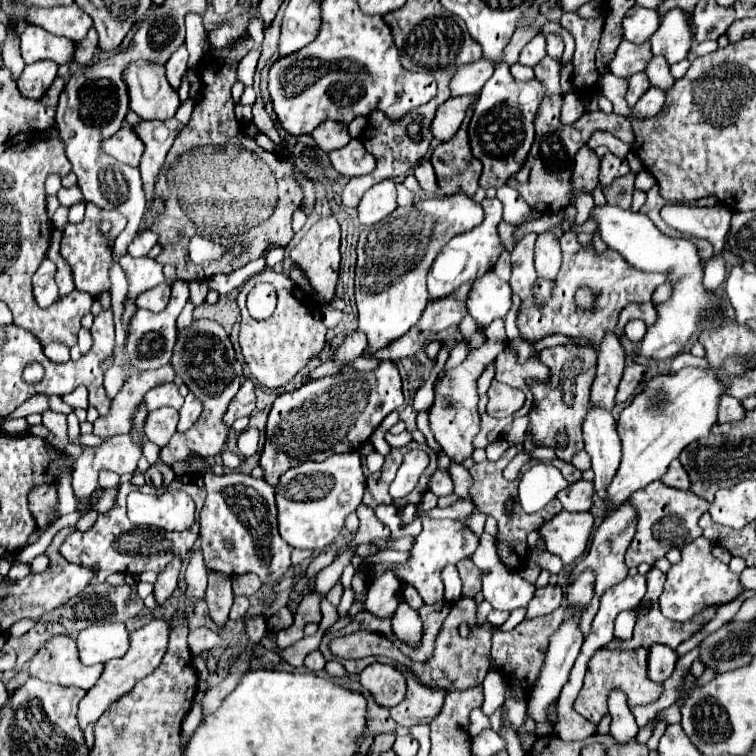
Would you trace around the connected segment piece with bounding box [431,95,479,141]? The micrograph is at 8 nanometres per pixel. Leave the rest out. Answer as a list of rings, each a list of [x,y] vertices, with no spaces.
[[[463,95],[463,97],[451,97],[447,99],[431,125],[431,131],[435,135],[435,139],[439,141],[449,141],[449,137],[453,137],[461,125],[461,121],[465,119],[465,113],[469,107],[475,105],[479,95]]]

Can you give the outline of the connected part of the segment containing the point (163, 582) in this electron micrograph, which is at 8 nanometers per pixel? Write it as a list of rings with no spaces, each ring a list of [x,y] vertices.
[[[179,555],[173,557],[171,563],[167,563],[167,567],[159,573],[157,581],[155,581],[155,599],[157,603],[165,603],[167,597],[175,591],[177,581],[179,581],[179,569],[181,569],[181,559]]]

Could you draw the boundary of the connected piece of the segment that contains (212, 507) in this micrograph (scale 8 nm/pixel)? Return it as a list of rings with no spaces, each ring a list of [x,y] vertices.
[[[229,472],[224,475],[205,473],[203,479],[207,487],[207,499],[200,513],[200,540],[202,553],[205,555],[205,567],[219,571],[227,577],[255,573],[265,585],[277,583],[291,567],[291,561],[289,561],[291,547],[281,539],[277,531],[275,487],[269,485],[265,479],[253,479],[251,475],[238,472]]]

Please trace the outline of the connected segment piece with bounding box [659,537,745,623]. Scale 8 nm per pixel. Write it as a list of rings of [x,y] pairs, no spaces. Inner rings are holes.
[[[705,537],[695,539],[693,543],[689,543],[681,555],[681,563],[671,565],[669,573],[667,573],[667,583],[665,589],[659,597],[659,605],[661,605],[661,613],[673,621],[689,621],[693,615],[697,615],[699,611],[703,611],[709,605],[723,605],[727,601],[737,599],[745,589],[739,583],[739,575],[731,573],[729,567],[715,559],[711,555],[713,543]]]

